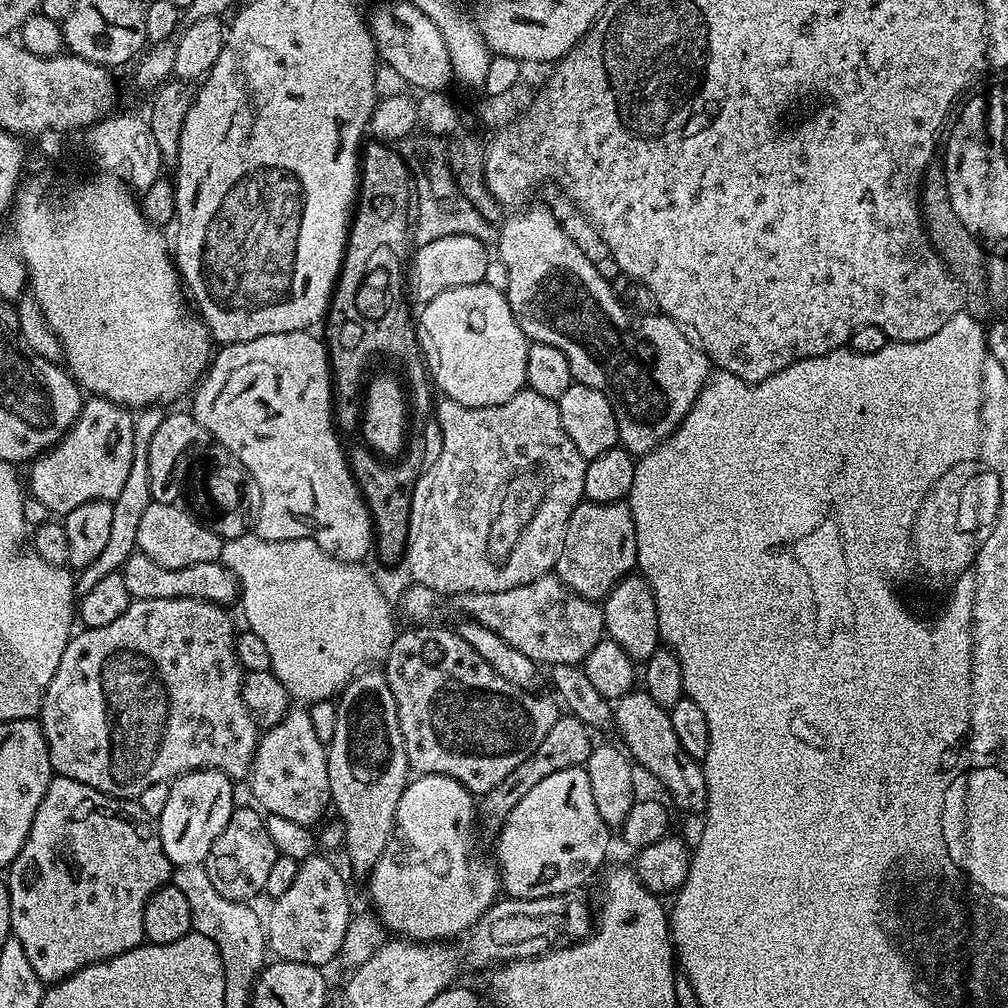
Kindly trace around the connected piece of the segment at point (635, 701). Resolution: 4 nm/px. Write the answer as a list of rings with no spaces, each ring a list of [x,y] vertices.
[[[643,690],[627,692],[621,700],[615,701],[612,718],[615,731],[620,731],[623,747],[629,757],[637,765],[640,764],[672,795],[671,803],[684,812],[703,813],[708,803],[706,794],[706,778],[701,761],[690,758],[686,750],[682,750],[682,742],[674,734],[674,725],[668,717],[669,709],[658,706],[654,698]]]

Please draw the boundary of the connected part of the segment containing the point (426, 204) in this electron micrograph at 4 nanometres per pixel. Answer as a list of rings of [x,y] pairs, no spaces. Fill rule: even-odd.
[[[417,130],[395,141],[394,147],[406,162],[414,185],[414,227],[410,240],[416,248],[426,246],[426,242],[434,242],[434,238],[444,238],[446,234],[466,234],[485,242],[497,239],[497,229],[489,220],[482,218],[476,205],[457,186],[448,165],[448,145],[441,137]]]

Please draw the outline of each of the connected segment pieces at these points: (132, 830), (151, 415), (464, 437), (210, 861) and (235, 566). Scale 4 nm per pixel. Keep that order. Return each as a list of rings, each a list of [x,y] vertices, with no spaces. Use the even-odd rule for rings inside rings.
[[[53,775],[48,783],[46,794],[34,814],[34,822],[30,826],[28,840],[22,846],[20,853],[12,859],[7,869],[6,883],[10,894],[10,922],[12,923],[12,936],[22,942],[22,950],[26,950],[26,958],[30,958],[30,966],[34,966],[34,974],[45,985],[59,984],[67,976],[74,975],[88,964],[99,964],[101,960],[109,960],[118,954],[126,954],[130,950],[139,948],[145,943],[142,914],[148,899],[163,888],[172,879],[174,865],[166,858],[166,850],[162,850],[160,833],[157,825],[140,809],[135,799],[119,800],[117,796],[107,796],[82,782],[74,782],[74,778]]]
[[[160,406],[142,408],[133,415],[134,462],[130,462],[130,474],[122,486],[122,491],[118,494],[118,498],[112,501],[114,515],[110,525],[110,538],[106,542],[102,554],[98,554],[98,558],[94,558],[94,562],[90,562],[90,566],[79,569],[78,575],[75,577],[77,593],[83,594],[93,589],[99,579],[106,578],[106,574],[120,572],[125,562],[132,557],[133,552],[137,551],[138,525],[142,520],[142,513],[146,510],[146,506],[154,503],[150,494],[150,462],[148,461],[150,438],[154,438],[154,430],[158,430],[158,426],[162,426],[165,415],[165,409]]]
[[[521,390],[506,402],[498,406],[471,408],[458,402],[444,398],[435,405],[434,420],[440,423],[440,453],[430,467],[420,473],[420,481],[416,484],[412,509],[410,510],[410,534],[406,565],[415,583],[434,590],[437,594],[452,592],[497,592],[498,590],[514,590],[514,586],[522,586],[526,582],[534,582],[534,578],[547,576],[555,569],[556,559],[560,557],[560,547],[566,534],[566,526],[570,514],[584,500],[584,483],[586,482],[586,461],[578,454],[578,446],[570,442],[570,434],[566,434],[566,426],[562,426],[560,406],[557,401],[546,398],[531,390]]]
[[[233,807],[226,830],[214,838],[214,846],[210,846],[210,854],[203,863],[206,874],[210,874],[210,883],[222,898],[255,901],[255,896],[263,893],[266,877],[276,861],[278,853],[270,832],[266,830],[266,819],[255,807],[252,808]]]
[[[245,534],[233,540],[224,541],[224,548],[220,551],[220,560],[235,574],[239,591],[242,593],[242,604],[244,600],[244,616],[248,619],[247,627],[254,634],[258,634],[258,638],[262,638],[262,642],[266,642],[266,650],[270,653],[272,663],[270,670],[278,678],[278,682],[282,682],[282,686],[288,688],[288,695],[293,701],[311,702],[339,697],[353,676],[365,666],[371,665],[368,664],[371,660],[382,662],[390,654],[390,646],[396,637],[398,625],[396,625],[395,618],[392,617],[392,608],[388,605],[383,590],[376,585],[375,578],[363,568],[365,566],[363,563],[335,560],[333,556],[322,551],[313,540],[264,540],[255,534]]]

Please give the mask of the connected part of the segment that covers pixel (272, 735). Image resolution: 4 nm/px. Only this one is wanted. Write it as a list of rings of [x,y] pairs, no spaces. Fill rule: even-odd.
[[[292,706],[289,707],[288,712],[274,725],[271,725],[267,729],[268,733],[261,735],[256,741],[256,753],[252,759],[252,770],[250,773],[250,781],[252,780],[252,796],[257,800],[255,803],[259,805],[265,813],[271,814],[273,816],[281,816],[282,818],[290,818],[290,822],[298,822],[299,824],[306,824],[309,826],[315,825],[315,820],[323,814],[324,811],[329,811],[330,801],[332,795],[330,794],[330,778],[328,777],[328,753],[326,751],[326,746],[318,738],[318,734],[314,734],[314,726],[310,722],[310,714],[303,707]]]

